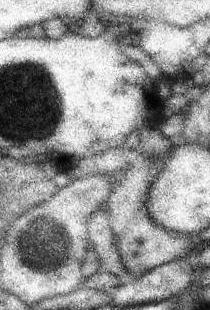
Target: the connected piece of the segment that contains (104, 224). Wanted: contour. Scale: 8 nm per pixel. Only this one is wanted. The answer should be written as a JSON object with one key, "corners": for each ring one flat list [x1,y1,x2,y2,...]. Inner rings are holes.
{"corners":[[96,211,92,213,92,217,88,219,88,241,90,247,98,253,100,259,100,269,112,273,114,277,118,277,120,285,132,283,136,277,126,269,120,251,116,247,116,237,112,233,112,225,108,219,106,211]]}

